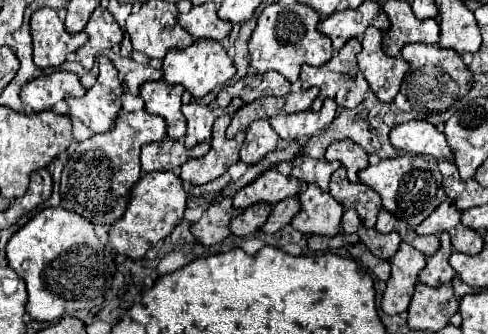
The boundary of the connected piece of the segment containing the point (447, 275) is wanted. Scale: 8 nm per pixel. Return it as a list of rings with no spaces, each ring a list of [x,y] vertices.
[[[440,233],[440,249],[438,253],[430,255],[426,259],[426,267],[418,273],[418,279],[430,287],[442,285],[442,283],[450,283],[452,277],[456,275],[456,271],[450,267],[448,257],[452,253],[452,245],[450,245],[450,235],[448,233]]]

